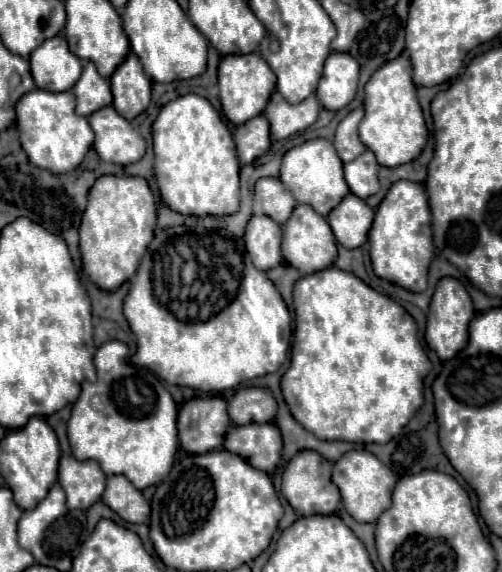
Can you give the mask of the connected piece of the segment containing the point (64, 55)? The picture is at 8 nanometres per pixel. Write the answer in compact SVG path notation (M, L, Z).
M63 34L45 40L33 50L29 62L37 88L49 92L71 90L83 70L81 60L69 50Z

